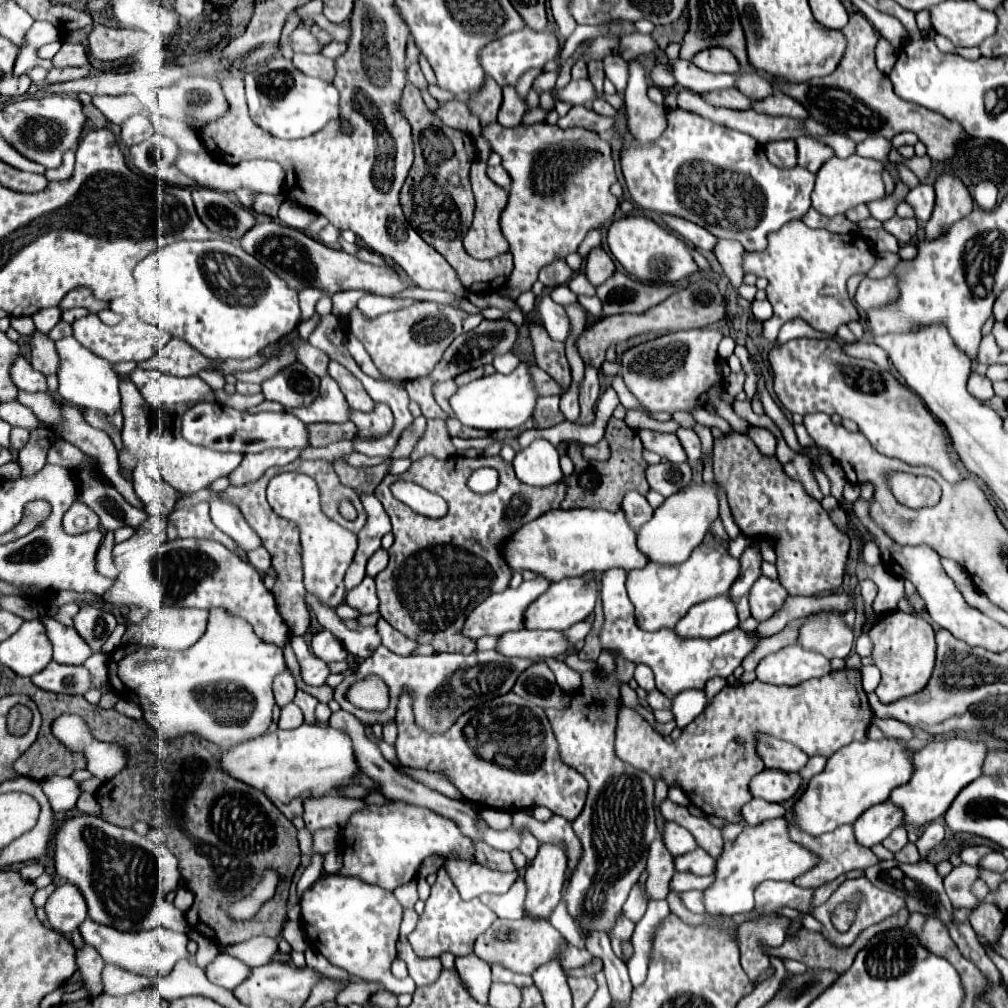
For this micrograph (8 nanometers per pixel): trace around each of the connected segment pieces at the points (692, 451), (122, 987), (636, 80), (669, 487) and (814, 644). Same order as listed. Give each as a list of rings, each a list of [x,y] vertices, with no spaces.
[[[680,428],[680,430],[676,432],[676,436],[678,436],[678,440],[682,442],[682,446],[684,446],[686,454],[688,454],[688,460],[690,460],[690,462],[692,462],[692,460],[700,460],[700,456],[702,456],[702,446],[700,446],[700,438],[696,436],[696,432],[694,432],[694,430],[688,430],[688,428]]]
[[[108,964],[103,969],[102,979],[104,982],[104,992],[114,996],[122,996],[122,994],[132,994],[144,988],[152,986],[150,978],[144,978],[140,974],[128,972],[124,968],[118,968],[114,964]]]
[[[628,62],[628,88],[626,88],[627,129],[640,144],[650,144],[666,130],[666,108],[656,106],[648,96],[648,74],[640,62]]]
[[[660,462],[646,468],[646,480],[652,490],[660,492],[664,498],[684,490],[684,486],[690,484],[692,472],[688,464],[672,464],[672,462]]]
[[[826,614],[824,618],[810,618],[800,630],[800,644],[816,650],[826,658],[846,658],[854,644],[852,630],[840,616]]]

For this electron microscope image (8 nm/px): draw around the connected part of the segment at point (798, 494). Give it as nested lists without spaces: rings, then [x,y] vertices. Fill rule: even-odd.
[[[728,434],[720,440],[714,440],[714,476],[718,482],[724,482],[728,494],[728,504],[732,518],[746,536],[776,536],[776,568],[780,584],[792,596],[816,596],[824,590],[836,590],[844,582],[850,538],[846,532],[838,530],[826,510],[812,496],[804,492],[800,482],[790,480],[776,458],[766,458],[758,452],[754,442],[746,434]]]

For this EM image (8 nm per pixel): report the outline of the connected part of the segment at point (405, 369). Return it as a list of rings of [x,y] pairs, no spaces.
[[[422,300],[412,308],[382,314],[374,320],[366,318],[358,310],[352,310],[352,314],[346,316],[346,332],[354,334],[362,342],[362,346],[382,374],[408,382],[430,374],[436,362],[440,362],[444,350],[452,344],[452,340],[468,330],[474,330],[482,320],[482,314],[466,314],[444,304]]]

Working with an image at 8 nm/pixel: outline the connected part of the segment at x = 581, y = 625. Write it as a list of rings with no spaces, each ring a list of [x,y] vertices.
[[[582,576],[564,578],[556,584],[552,584],[536,602],[532,602],[532,606],[528,606],[526,628],[538,628],[538,630],[566,630],[568,628],[566,634],[568,634],[568,638],[572,638],[572,644],[576,644],[582,638],[586,638],[590,630],[594,630],[594,622],[586,622],[586,618],[594,612],[598,598],[600,598],[600,590],[598,590],[596,578],[590,578],[590,580],[586,580]]]

